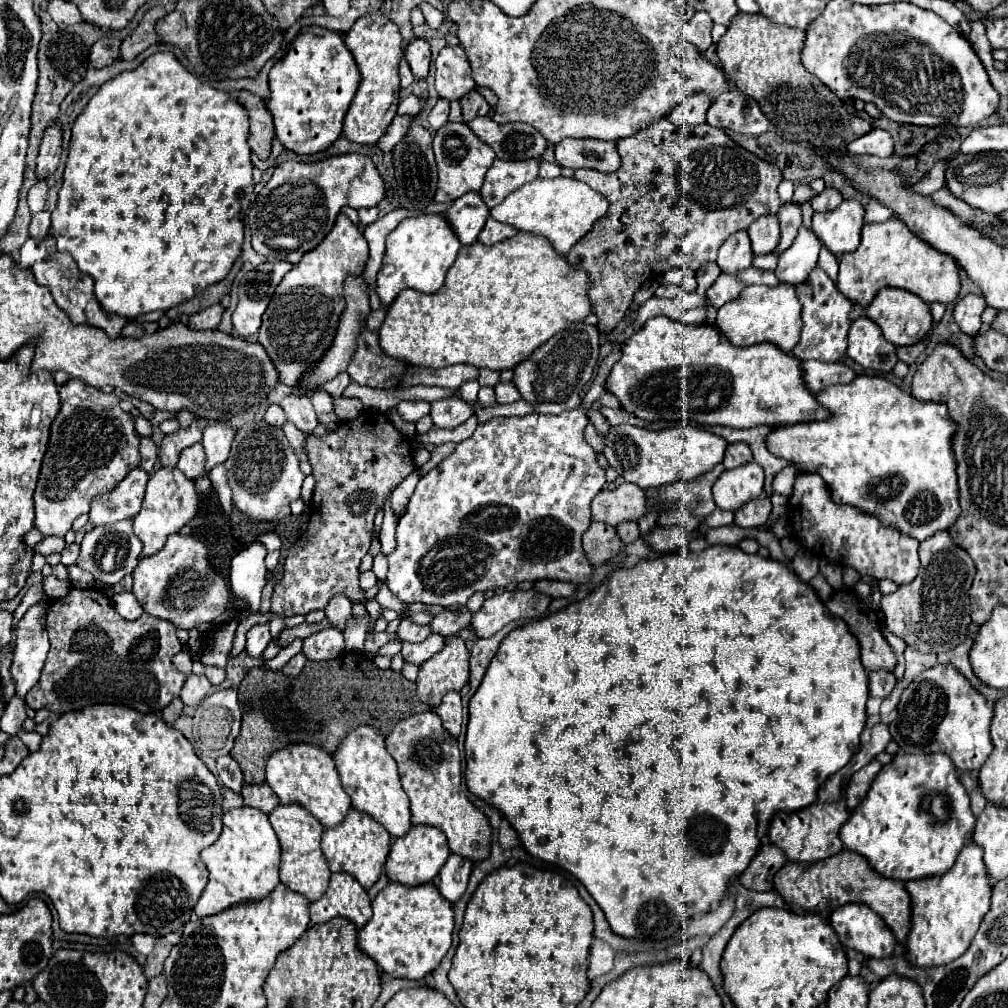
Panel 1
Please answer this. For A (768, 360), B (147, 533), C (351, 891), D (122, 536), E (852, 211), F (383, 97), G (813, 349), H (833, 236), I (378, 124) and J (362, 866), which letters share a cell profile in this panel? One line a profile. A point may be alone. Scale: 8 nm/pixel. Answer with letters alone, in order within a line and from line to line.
A
B
C
D
E H
F I
G
J

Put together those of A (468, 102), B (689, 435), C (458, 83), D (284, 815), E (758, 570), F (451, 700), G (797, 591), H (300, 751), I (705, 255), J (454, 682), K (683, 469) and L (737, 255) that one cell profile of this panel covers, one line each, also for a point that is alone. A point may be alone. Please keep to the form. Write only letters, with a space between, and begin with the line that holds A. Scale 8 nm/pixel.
A
B K
C
D
E G
F
H
I
J
L

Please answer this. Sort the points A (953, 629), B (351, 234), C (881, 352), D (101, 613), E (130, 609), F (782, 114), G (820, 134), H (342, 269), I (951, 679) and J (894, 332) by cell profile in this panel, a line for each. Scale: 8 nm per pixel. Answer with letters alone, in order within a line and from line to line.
A
B H
C
D
E
F G
I
J

